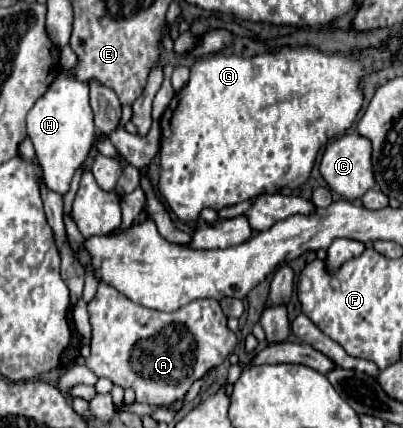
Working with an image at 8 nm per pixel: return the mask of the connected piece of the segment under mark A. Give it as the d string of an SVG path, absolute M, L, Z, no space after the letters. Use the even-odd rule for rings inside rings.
M98 280L98 292L88 302L92 338L90 338L90 356L86 358L86 366L96 376L110 378L116 386L132 388L136 392L136 402L164 406L170 410L180 410L184 406L184 396L190 386L208 374L212 368L220 366L228 354L236 348L236 334L228 330L226 316L216 300L194 300L176 312L158 312L144 306L134 304L130 298L120 294L116 288Z

